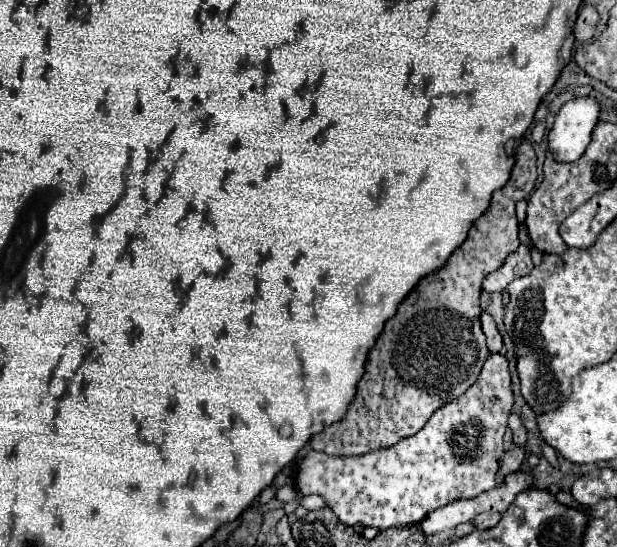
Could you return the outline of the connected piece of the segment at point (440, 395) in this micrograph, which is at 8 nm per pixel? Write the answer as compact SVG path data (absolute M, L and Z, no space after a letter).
M523 139L521 145L515 149L515 159L517 161L513 165L511 179L503 189L493 193L489 209L475 221L465 243L449 257L445 267L421 279L419 285L405 297L405 301L401 301L397 315L385 323L385 331L381 333L381 337L377 339L375 347L369 353L365 375L357 385L357 395L349 405L347 415L341 421L333 423L331 427L325 427L321 433L311 437L311 445L315 451L323 451L327 455L363 455L381 447L391 447L399 439L415 435L439 407L461 397L477 381L483 363L489 357L485 333L481 329L479 319L481 315L479 297L483 279L489 273L497 271L505 263L505 259L521 245L517 235L519 223L515 217L515 205L531 195L537 181L535 171L537 157L527 139Z

